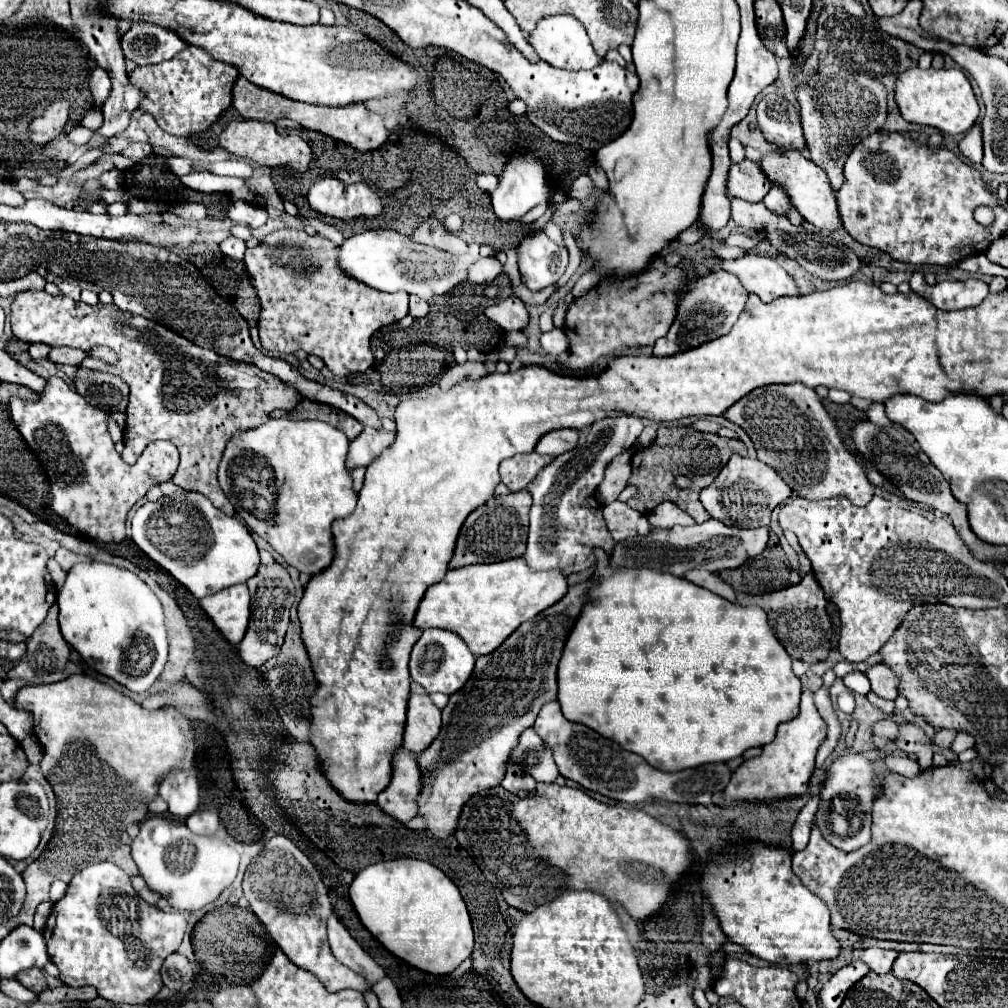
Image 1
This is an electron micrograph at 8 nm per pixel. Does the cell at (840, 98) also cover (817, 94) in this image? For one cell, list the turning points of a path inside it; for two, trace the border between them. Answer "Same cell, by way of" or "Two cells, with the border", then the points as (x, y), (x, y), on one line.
Same cell, by way of (828, 96)

